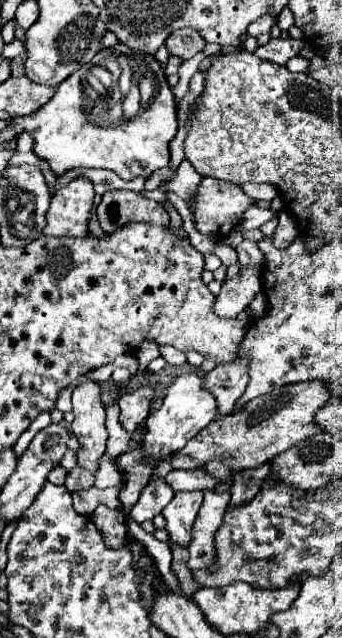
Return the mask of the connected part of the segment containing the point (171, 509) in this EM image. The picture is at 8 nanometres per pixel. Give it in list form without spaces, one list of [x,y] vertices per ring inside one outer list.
[[[181,491],[175,493],[171,503],[163,509],[163,517],[167,521],[169,543],[179,547],[189,547],[193,535],[193,523],[203,503],[201,491]]]

